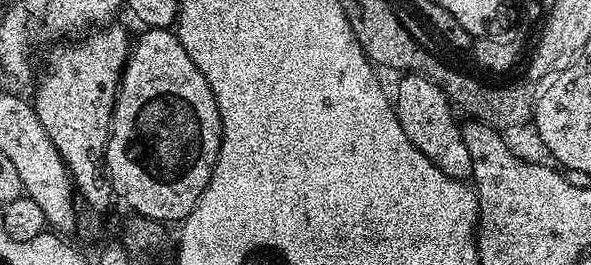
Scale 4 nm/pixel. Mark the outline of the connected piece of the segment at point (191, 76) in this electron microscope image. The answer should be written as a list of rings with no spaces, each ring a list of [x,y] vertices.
[[[146,28],[144,32],[145,34],[134,45],[132,42],[131,48],[128,50],[129,58],[125,64],[125,70],[121,72],[121,86],[117,92],[117,102],[113,108],[113,122],[107,139],[107,147],[105,148],[105,171],[116,200],[121,200],[127,208],[133,209],[129,211],[132,211],[136,216],[145,217],[149,221],[162,223],[177,221],[176,223],[181,223],[184,222],[187,215],[191,215],[199,195],[207,187],[207,183],[211,179],[213,168],[217,162],[219,147],[221,146],[219,107],[215,103],[215,95],[211,95],[211,87],[207,83],[207,79],[203,79],[199,67],[195,67],[195,63],[191,63],[191,55],[187,55],[187,47],[183,47],[183,43],[177,38],[176,32],[172,28]]]

